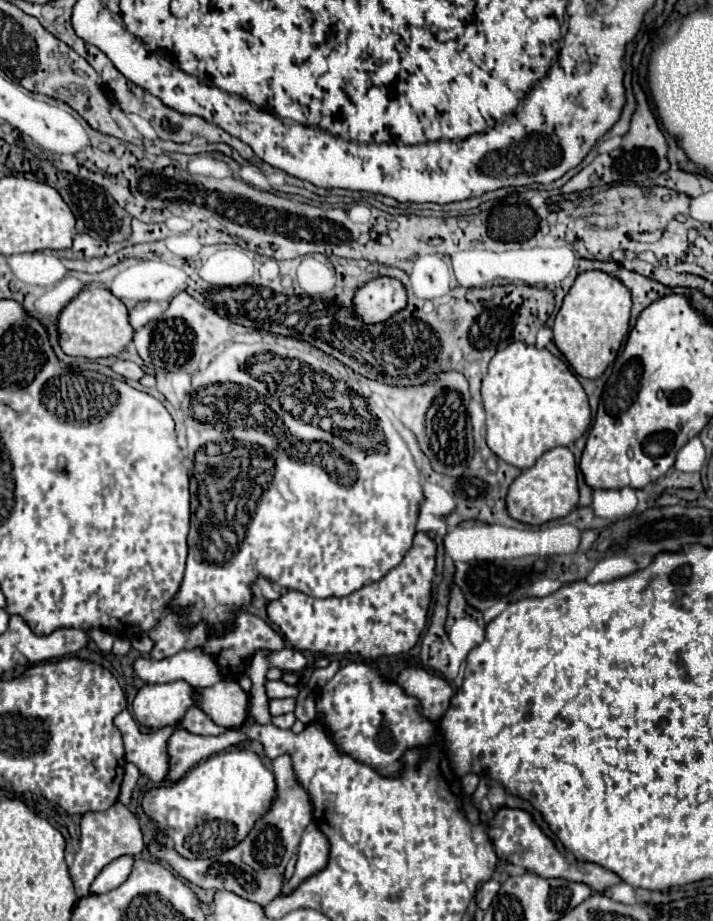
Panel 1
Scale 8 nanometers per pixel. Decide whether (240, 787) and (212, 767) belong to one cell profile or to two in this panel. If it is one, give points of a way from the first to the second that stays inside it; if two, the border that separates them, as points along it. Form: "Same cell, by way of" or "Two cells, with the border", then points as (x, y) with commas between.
Same cell, by way of (222, 793)

